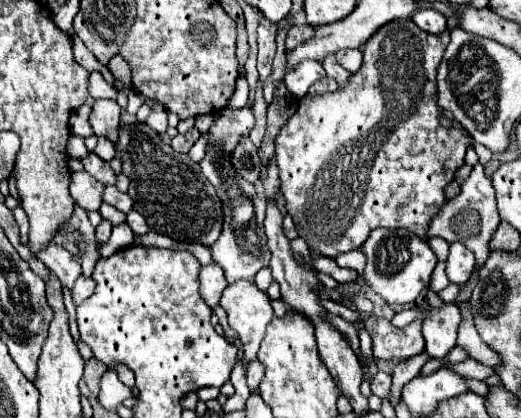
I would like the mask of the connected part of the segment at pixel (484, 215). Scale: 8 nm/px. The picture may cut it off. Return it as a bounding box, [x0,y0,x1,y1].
[429,164,499,266]

